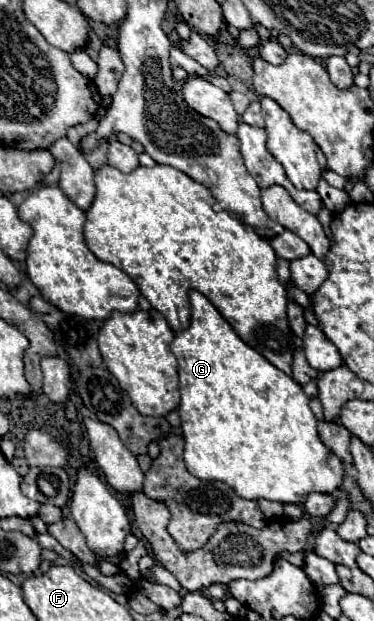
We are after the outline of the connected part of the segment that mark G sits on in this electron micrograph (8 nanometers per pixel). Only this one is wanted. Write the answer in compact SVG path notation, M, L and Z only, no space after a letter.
M191 291L189 293L189 303L191 303L191 325L185 331L177 333L173 343L171 343L171 351L177 357L179 375L181 375L181 403L179 403L181 411L179 411L179 417L181 417L183 437L185 437L185 465L187 465L189 473L197 475L199 479L205 479L205 481L223 481L239 497L253 499L253 501L257 501L257 499L271 499L271 501L279 501L279 503L303 505L305 497L309 493L313 493L313 491L335 493L341 487L341 481L343 481L343 463L341 463L341 459L337 459L337 455L333 455L333 451L329 451L329 447L325 447L321 443L319 433L317 433L317 419L315 419L313 411L309 409L309 397L303 393L303 387L297 381L293 381L289 375L285 375L281 369L271 365L253 347L243 343L239 339L239 335L233 331L233 327L223 319L223 315L211 305L211 301L203 293Z

